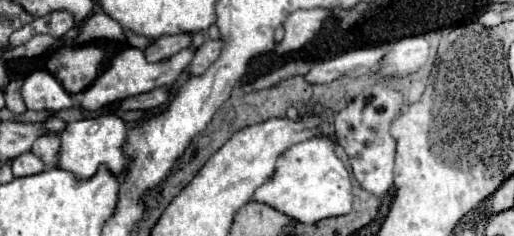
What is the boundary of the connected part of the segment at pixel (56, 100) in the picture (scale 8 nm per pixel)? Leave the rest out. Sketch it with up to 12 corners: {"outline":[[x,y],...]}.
{"outline":[[45,70],[25,78],[29,110],[63,110],[71,94]]}

